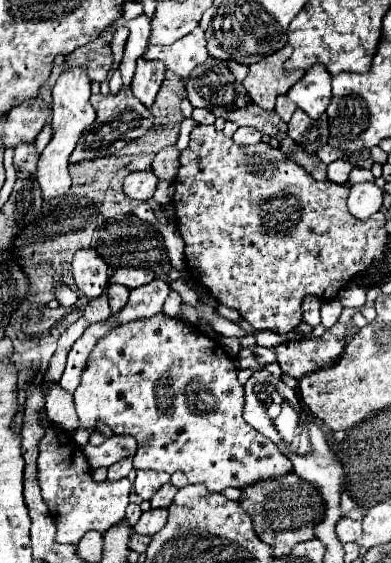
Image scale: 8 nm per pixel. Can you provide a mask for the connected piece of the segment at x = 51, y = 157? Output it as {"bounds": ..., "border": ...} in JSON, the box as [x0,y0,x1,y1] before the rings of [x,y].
{"bounds":[36,68,96,200],"border":[[[74,68],[56,80],[52,88],[52,140],[44,148],[38,160],[38,172],[36,172],[36,182],[42,190],[44,200],[54,200],[60,198],[68,192],[70,188],[70,176],[68,176],[68,156],[72,154],[78,136],[86,126],[90,126],[96,118],[94,108],[90,106],[90,78],[86,76],[84,68]]]}

